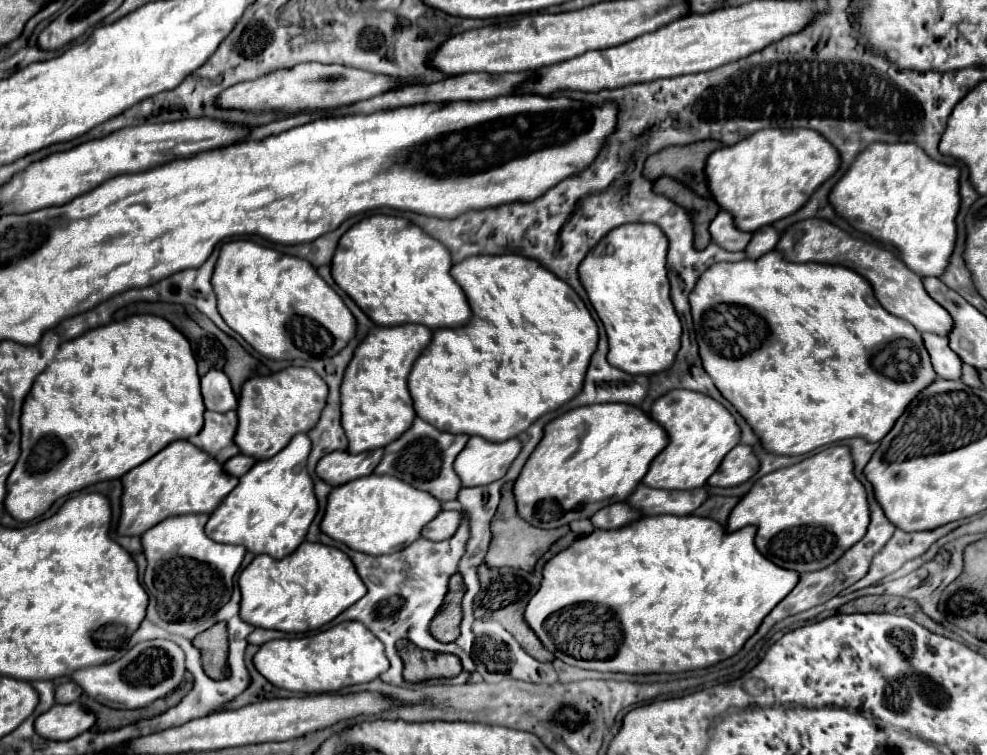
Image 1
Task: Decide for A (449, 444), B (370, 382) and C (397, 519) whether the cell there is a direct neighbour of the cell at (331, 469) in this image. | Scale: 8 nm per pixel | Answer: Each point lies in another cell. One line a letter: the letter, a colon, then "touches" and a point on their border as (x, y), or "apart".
A: touches (379, 461)
B: touches (363, 451)
C: touches (352, 479)

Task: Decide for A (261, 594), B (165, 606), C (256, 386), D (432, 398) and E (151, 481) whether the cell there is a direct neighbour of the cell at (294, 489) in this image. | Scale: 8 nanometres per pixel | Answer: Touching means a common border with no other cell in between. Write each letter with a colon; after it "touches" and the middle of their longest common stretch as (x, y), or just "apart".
A: touches (280, 558)
B: touches (217, 541)
C: touches (283, 447)
D: apart
E: touches (225, 497)

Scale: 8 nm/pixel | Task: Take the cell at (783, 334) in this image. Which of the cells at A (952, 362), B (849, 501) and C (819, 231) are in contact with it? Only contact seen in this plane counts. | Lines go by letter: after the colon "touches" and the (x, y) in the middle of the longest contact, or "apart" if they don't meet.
A: touches (928, 355)
B: touches (829, 444)
C: touches (861, 276)

